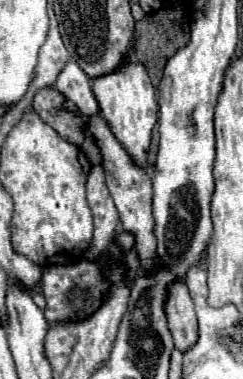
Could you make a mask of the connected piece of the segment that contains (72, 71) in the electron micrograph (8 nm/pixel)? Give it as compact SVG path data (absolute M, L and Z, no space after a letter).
M74 60L66 62L62 72L58 74L54 90L62 92L68 100L72 100L86 116L98 114L98 102L92 94L90 78L86 76L86 72L82 72L82 68Z

